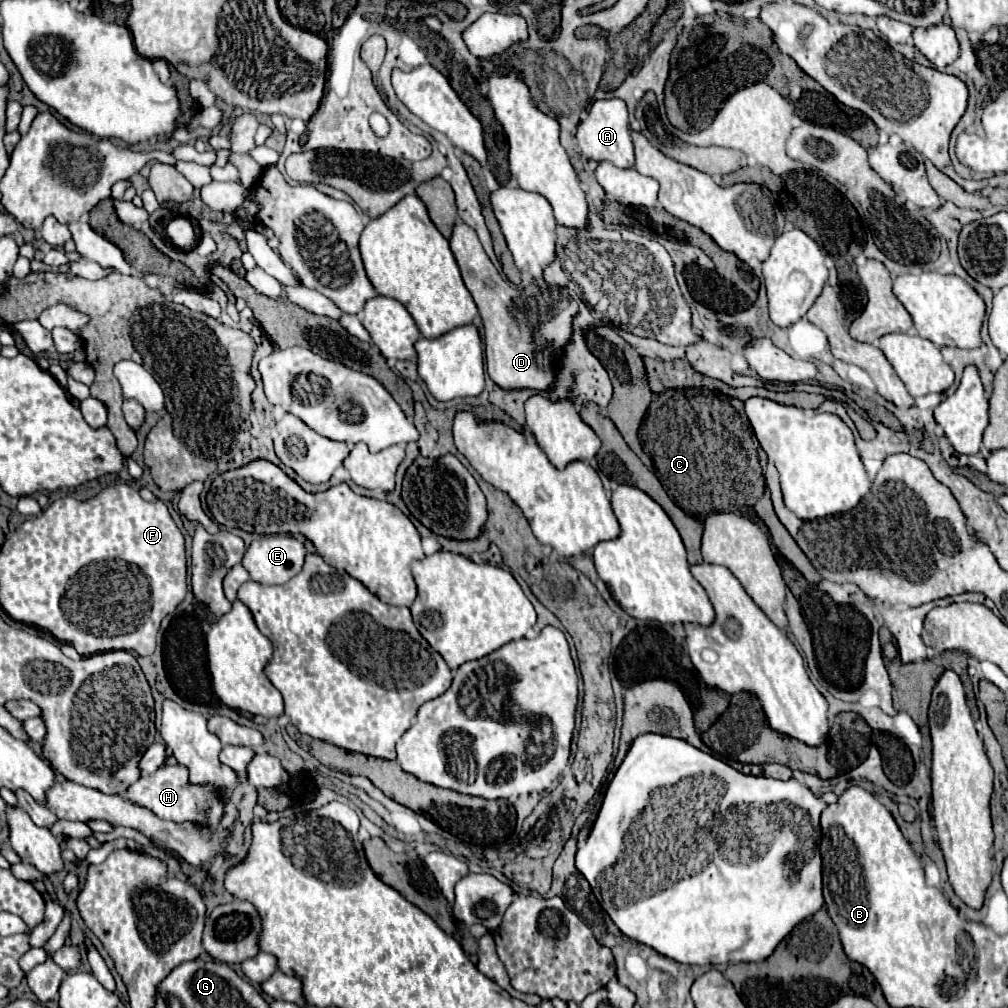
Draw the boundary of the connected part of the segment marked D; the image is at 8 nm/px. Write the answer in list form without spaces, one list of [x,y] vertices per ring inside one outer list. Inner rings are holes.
[[[461,220],[453,228],[453,236],[449,244],[461,268],[463,282],[471,292],[479,308],[479,314],[483,318],[485,358],[491,380],[503,390],[529,388],[537,392],[551,392],[555,380],[555,362],[557,358],[561,358],[565,346],[571,340],[573,316],[579,314],[579,304],[575,300],[569,300],[571,294],[567,292],[567,288],[559,288],[559,286],[521,288],[509,282],[511,292],[505,292],[505,288],[497,288],[497,284],[501,282],[497,280],[497,268],[493,266],[489,256],[485,256],[485,250],[481,248],[481,242],[473,232],[473,228],[469,228]],[[555,300],[561,304],[561,312],[557,312],[557,316],[549,316],[543,320],[543,302],[553,304]],[[537,318],[541,324],[537,324]],[[531,328],[535,328],[535,332],[531,332]]]

